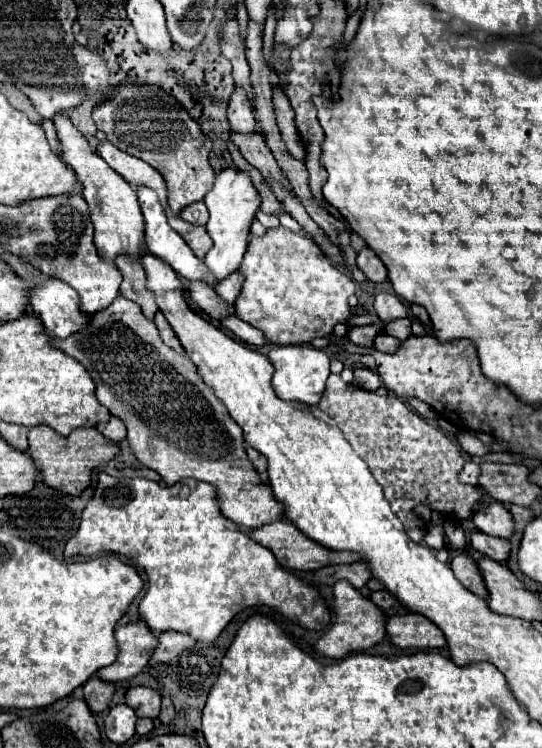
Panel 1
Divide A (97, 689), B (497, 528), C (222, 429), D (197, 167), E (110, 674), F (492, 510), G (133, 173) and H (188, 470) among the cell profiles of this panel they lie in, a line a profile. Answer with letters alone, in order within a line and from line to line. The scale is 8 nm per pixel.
A
B F
C H
D
E
G

